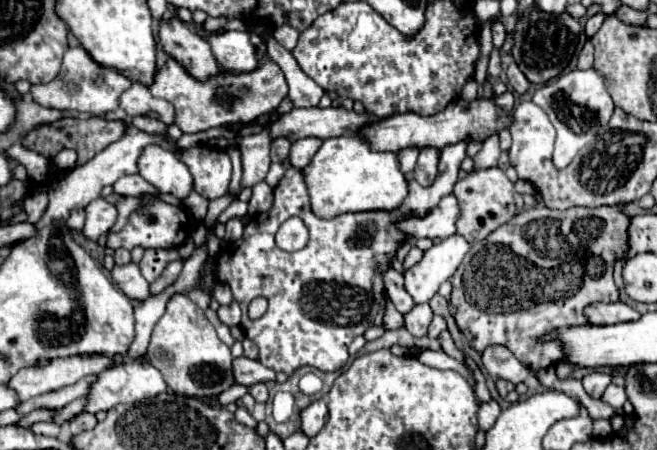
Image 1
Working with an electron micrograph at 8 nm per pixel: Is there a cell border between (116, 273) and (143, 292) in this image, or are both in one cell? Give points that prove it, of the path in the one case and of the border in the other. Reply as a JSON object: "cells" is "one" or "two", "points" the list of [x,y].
{"cells":"one","points":[[137,277]]}

